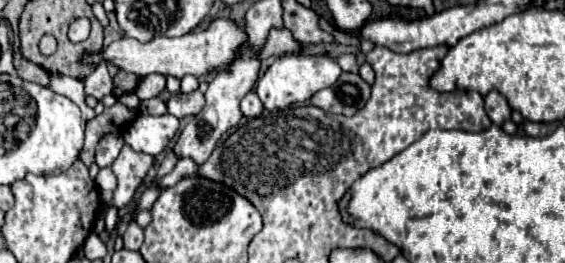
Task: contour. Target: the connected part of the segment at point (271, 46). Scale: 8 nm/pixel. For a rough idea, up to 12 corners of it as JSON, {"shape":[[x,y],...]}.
{"shape":[[272,27],[266,43],[254,57],[264,61],[282,53],[302,53],[296,41],[286,27]]}

